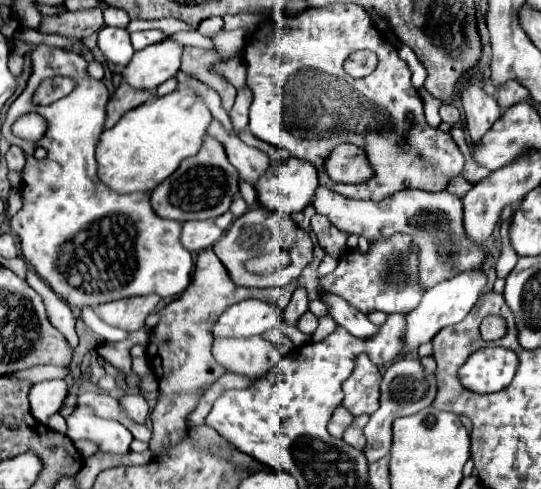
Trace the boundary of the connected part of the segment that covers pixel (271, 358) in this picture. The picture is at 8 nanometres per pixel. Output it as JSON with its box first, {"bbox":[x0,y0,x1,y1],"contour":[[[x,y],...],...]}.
{"bbox":[213,335,281,381],"contour":[[[255,335],[245,339],[215,339],[213,357],[225,371],[255,381],[265,377],[281,355],[269,341]]]}

